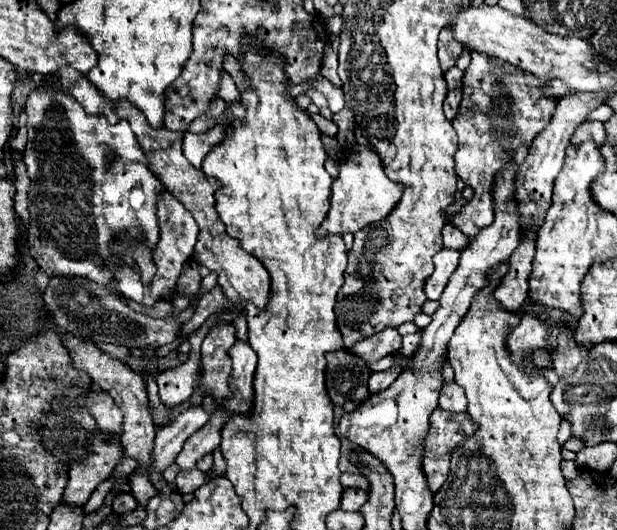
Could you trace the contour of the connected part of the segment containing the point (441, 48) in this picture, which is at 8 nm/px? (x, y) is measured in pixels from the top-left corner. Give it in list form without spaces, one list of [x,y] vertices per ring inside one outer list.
[[[444,28],[440,32],[440,40],[438,40],[438,58],[440,58],[442,72],[446,72],[448,68],[452,68],[456,64],[462,50],[464,50],[464,46],[460,46],[460,44],[456,44],[456,40],[452,40],[452,30]]]

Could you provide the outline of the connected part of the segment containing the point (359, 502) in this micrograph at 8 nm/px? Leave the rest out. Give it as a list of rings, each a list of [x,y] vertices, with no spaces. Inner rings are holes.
[[[346,488],[344,494],[342,494],[340,508],[344,512],[358,512],[364,506],[366,500],[368,500],[368,492],[364,492],[360,488]]]

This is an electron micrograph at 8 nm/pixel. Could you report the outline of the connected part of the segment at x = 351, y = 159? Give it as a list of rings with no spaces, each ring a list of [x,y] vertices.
[[[354,148],[350,154],[340,158],[340,174],[332,184],[332,198],[330,198],[330,210],[324,220],[324,224],[316,230],[316,238],[326,238],[332,234],[346,234],[346,232],[358,232],[364,226],[378,222],[386,218],[394,206],[400,202],[404,188],[396,182],[392,182],[382,168],[380,156],[372,148]]]

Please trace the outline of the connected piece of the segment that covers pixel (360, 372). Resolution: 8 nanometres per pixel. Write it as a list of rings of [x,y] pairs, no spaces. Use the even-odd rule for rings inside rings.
[[[334,350],[326,354],[326,362],[326,390],[334,404],[368,398],[370,370],[364,360],[346,350]]]

